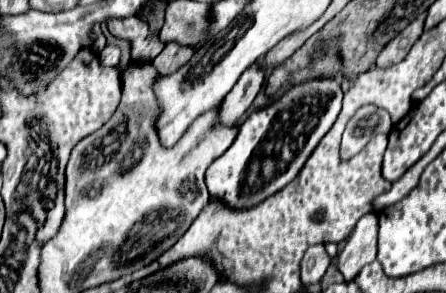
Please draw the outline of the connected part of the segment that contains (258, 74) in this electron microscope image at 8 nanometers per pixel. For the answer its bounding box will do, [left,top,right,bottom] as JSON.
[220,60,266,124]

